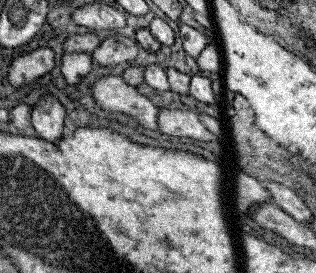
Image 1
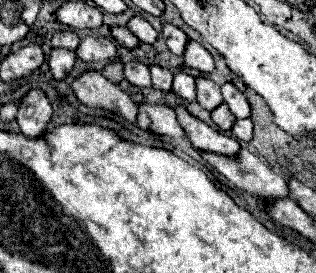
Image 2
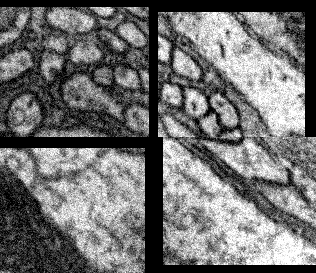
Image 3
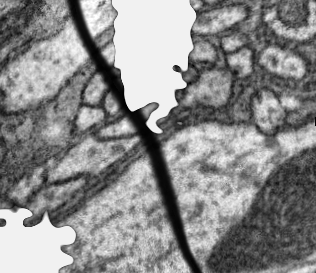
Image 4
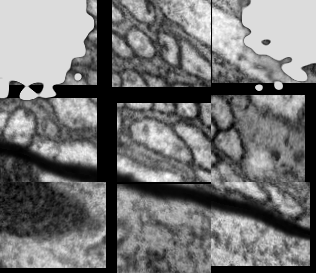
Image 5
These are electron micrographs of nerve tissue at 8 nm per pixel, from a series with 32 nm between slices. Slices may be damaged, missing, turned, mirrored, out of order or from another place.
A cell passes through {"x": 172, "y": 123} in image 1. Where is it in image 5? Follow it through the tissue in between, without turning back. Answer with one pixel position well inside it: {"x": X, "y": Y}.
{"x": 161, "y": 138}

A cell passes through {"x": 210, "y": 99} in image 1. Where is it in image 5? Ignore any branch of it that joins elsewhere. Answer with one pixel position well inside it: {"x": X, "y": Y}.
{"x": 187, "y": 108}

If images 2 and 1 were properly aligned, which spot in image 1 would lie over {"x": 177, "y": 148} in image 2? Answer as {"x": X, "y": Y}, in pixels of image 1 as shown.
{"x": 206, "y": 147}

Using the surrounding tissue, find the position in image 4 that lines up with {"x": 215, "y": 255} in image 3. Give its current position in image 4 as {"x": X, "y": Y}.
{"x": 130, "y": 252}

